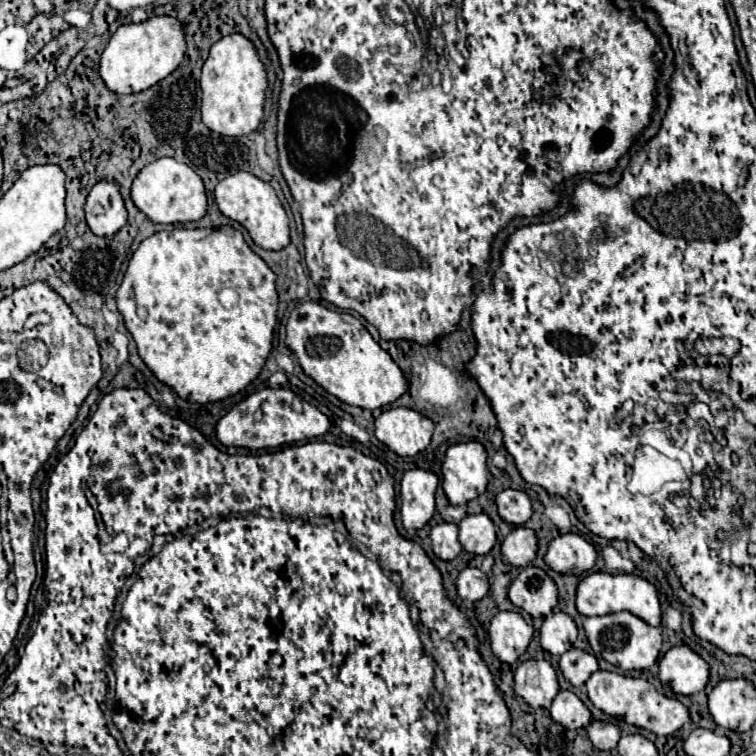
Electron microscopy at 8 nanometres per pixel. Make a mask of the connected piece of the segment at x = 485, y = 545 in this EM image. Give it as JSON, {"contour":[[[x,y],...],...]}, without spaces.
{"contour":[[[467,515],[459,523],[459,541],[465,551],[475,555],[487,555],[497,543],[497,527],[489,515]]]}

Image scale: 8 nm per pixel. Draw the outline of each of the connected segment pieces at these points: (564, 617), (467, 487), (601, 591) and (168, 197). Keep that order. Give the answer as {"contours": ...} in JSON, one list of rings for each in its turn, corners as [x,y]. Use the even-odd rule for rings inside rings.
{"contours":[[[[553,613],[543,621],[541,647],[551,655],[563,655],[577,639],[577,625],[567,613]]],[[[479,441],[447,449],[443,461],[443,489],[451,505],[465,505],[479,497],[489,483],[487,451]]],[[[591,573],[587,575],[579,587],[577,587],[577,609],[581,615],[591,617],[591,615],[607,615],[607,613],[619,613],[619,611],[631,611],[633,615],[641,617],[649,625],[659,627],[661,625],[661,603],[659,603],[659,593],[653,583],[639,575],[629,575],[629,573]]],[[[161,157],[145,165],[131,187],[133,203],[155,223],[187,223],[197,221],[207,213],[207,193],[201,177],[185,163],[173,157]]]]}

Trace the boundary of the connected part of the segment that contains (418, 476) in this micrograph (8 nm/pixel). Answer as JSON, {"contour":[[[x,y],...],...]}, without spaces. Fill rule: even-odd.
{"contour":[[[413,469],[401,481],[401,519],[405,529],[421,529],[435,513],[439,477],[433,471]]]}

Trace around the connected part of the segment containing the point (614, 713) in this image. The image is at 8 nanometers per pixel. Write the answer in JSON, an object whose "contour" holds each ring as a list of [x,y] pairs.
{"contour":[[[597,671],[585,683],[591,703],[611,717],[619,717],[631,725],[643,727],[655,735],[673,735],[689,721],[689,709],[675,697],[659,693],[647,679],[625,677],[615,671]]]}

